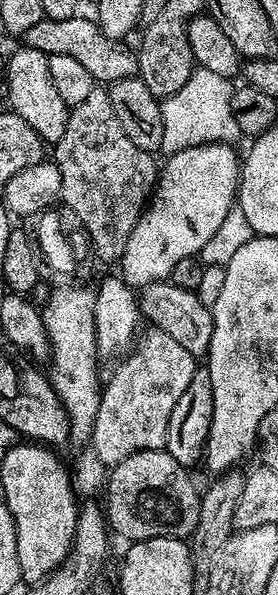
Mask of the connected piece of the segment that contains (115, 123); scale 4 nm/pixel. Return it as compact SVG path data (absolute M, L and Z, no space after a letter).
M95 87L84 101L68 111L65 133L53 146L53 162L61 172L62 194L60 201L64 203L81 222L94 248L92 255L100 262L116 263L123 256L125 243L133 226L139 220L140 214L146 208L146 203L154 191L158 180L159 164L150 152L143 152L139 147L125 138L121 124L114 113L107 89Z

